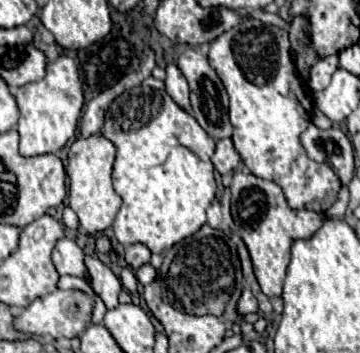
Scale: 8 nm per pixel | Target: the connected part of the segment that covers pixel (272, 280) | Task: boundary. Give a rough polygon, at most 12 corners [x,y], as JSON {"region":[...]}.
{"region":[[235,172],[231,214],[255,278],[283,294],[289,250],[323,214],[291,210],[283,190]]}

